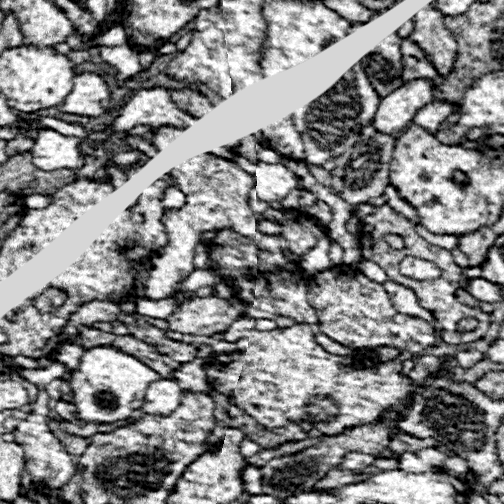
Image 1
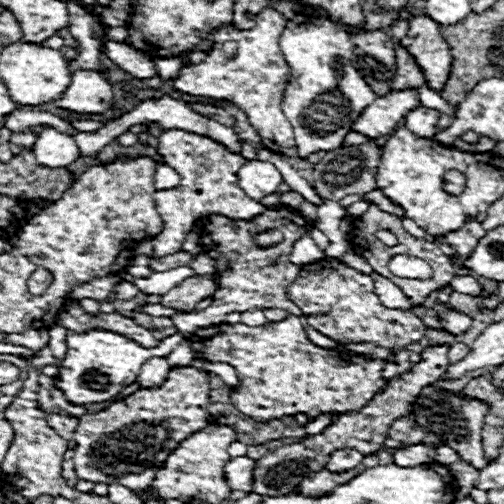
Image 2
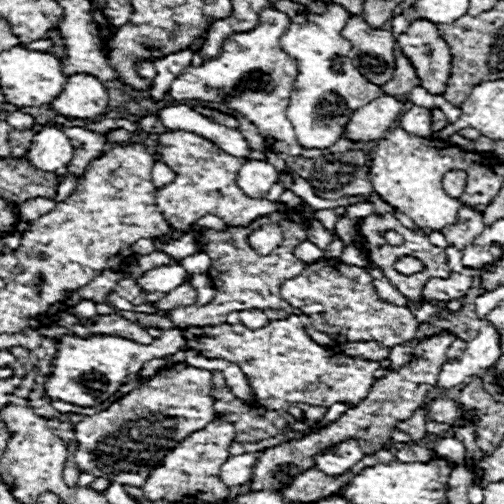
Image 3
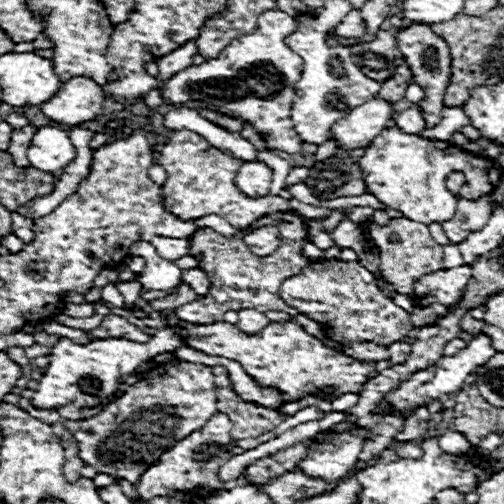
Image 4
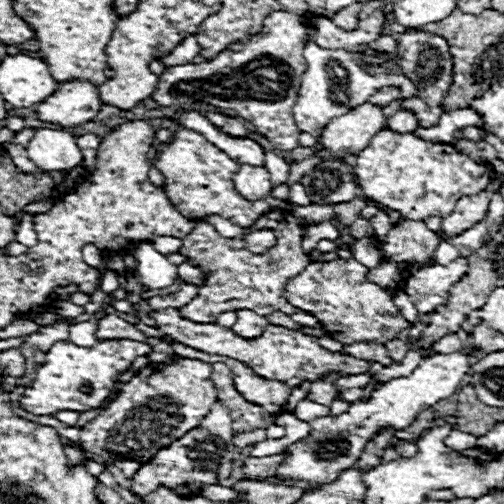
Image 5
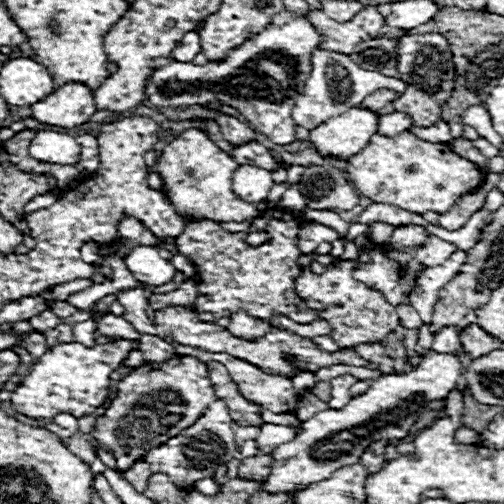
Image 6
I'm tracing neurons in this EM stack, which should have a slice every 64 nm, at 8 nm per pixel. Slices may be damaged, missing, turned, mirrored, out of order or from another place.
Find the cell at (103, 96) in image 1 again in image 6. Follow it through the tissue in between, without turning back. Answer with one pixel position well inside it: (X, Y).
(72, 105)

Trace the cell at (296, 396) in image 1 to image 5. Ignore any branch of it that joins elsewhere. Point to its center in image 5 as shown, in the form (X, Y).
(288, 356)

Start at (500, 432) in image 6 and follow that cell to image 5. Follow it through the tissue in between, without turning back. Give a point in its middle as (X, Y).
(494, 442)

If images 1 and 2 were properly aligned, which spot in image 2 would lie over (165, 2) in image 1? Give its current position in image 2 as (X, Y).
(181, 11)

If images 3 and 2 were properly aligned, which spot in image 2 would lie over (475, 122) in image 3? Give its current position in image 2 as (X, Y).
(475, 122)

